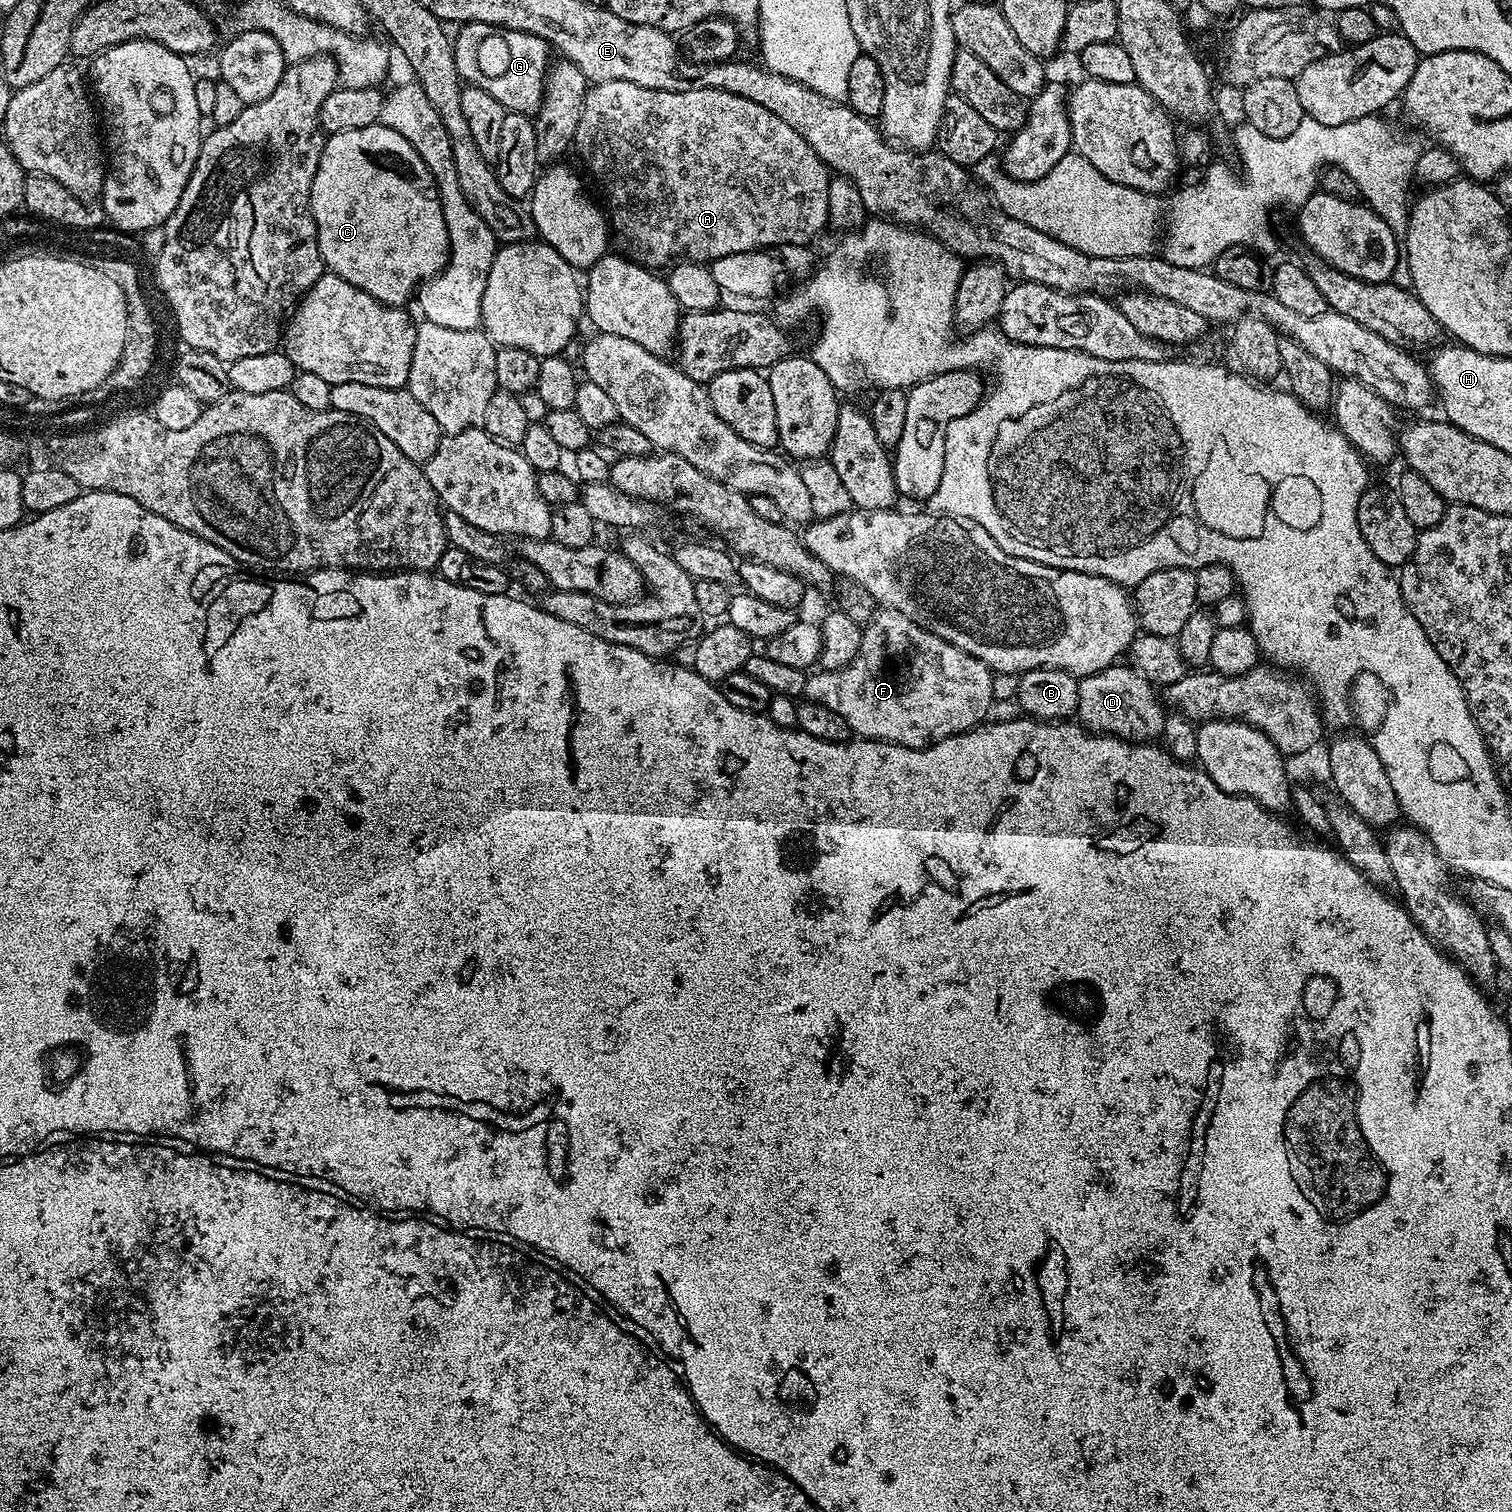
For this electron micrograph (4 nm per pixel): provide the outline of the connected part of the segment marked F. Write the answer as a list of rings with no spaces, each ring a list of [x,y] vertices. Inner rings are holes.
[[[880,608],[873,614],[872,621],[863,625],[858,658],[833,672],[820,670],[809,675],[804,696],[846,718],[850,730],[857,737],[885,740],[907,748],[924,748],[933,740],[968,732],[987,717],[984,715],[994,707],[993,675],[992,669],[978,658],[958,650],[958,646],[950,646],[950,642],[918,626],[918,622],[906,618],[906,614]]]

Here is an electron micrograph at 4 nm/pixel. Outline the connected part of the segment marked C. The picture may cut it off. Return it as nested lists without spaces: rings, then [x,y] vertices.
[[[379,122],[362,130],[333,132],[325,139],[322,158],[312,179],[310,202],[316,223],[316,241],[325,269],[346,278],[350,286],[366,290],[378,302],[404,306],[426,280],[444,271],[448,264],[448,231],[434,178],[418,158],[418,150]]]

